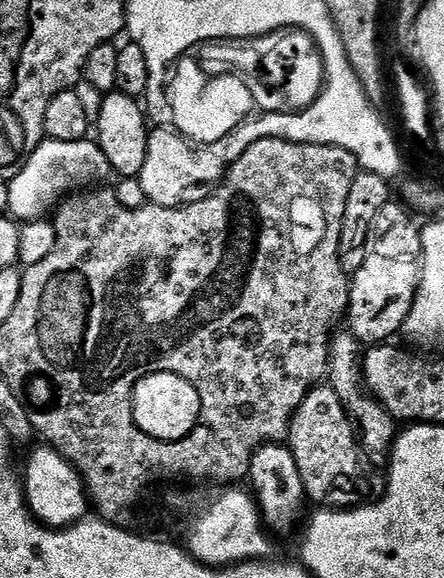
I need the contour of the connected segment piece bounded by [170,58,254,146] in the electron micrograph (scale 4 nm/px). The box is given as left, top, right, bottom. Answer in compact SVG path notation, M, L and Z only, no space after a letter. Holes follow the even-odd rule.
M190 58L190 64L184 64L184 66L177 66L174 72L174 78L184 78L186 74L194 74L194 78L188 78L192 80L190 86L180 86L180 82L173 79L171 83L176 87L176 92L170 94L172 98L172 105L174 106L174 116L171 122L171 127L175 131L181 134L192 134L188 132L196 132L199 128L201 130L197 136L194 136L195 143L200 146L216 146L219 140L224 140L232 131L239 129L242 125L242 114L252 113L252 104L254 104L254 96L248 96L248 92L244 90L244 86L236 80L224 80L222 88L218 84L216 92L208 92L208 86L206 86L206 78L196 70L196 58ZM188 97L192 97L196 100L200 100L200 104L204 109L200 108L188 108Z

